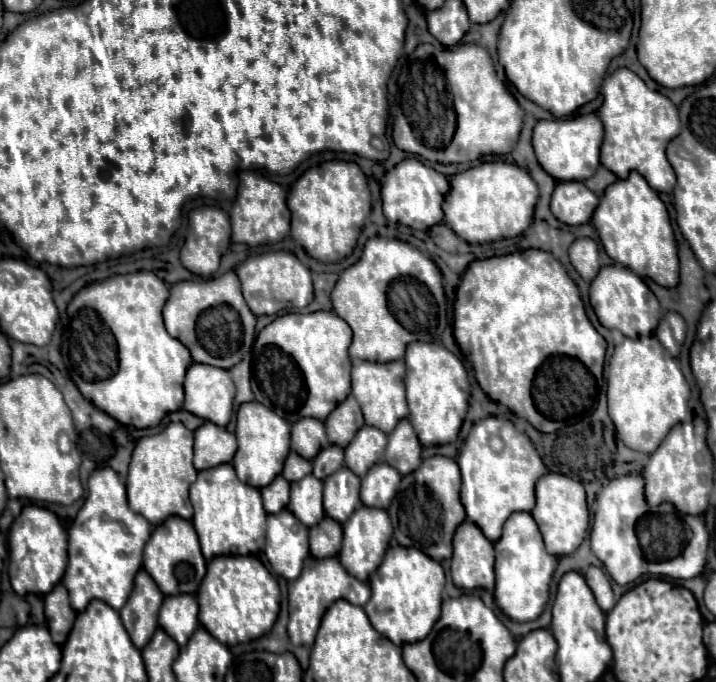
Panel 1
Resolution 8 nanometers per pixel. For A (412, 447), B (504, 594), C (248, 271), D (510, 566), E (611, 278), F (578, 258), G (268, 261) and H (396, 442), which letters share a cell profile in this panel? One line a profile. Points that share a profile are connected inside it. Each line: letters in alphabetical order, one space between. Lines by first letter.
A H
B D
C G
E
F

